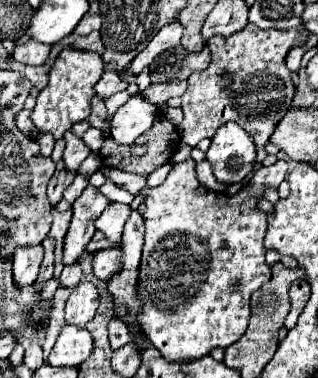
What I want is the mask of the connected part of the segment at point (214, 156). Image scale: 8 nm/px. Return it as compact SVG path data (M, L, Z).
M227 122L223 124L217 134L211 138L211 146L207 150L207 160L213 166L215 178L219 182L227 182L227 184L235 184L235 182L243 182L247 178L247 174L253 170L257 156L255 156L255 144L253 138L249 136L249 132L245 132L239 124L235 122Z

